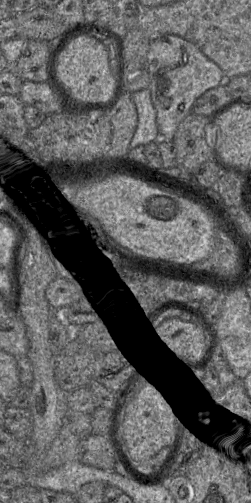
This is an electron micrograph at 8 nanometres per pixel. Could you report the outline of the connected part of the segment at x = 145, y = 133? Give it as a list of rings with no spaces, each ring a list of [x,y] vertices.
[[[149,88],[131,93],[137,112],[137,126],[130,141],[130,149],[159,140],[156,111],[152,104]]]

